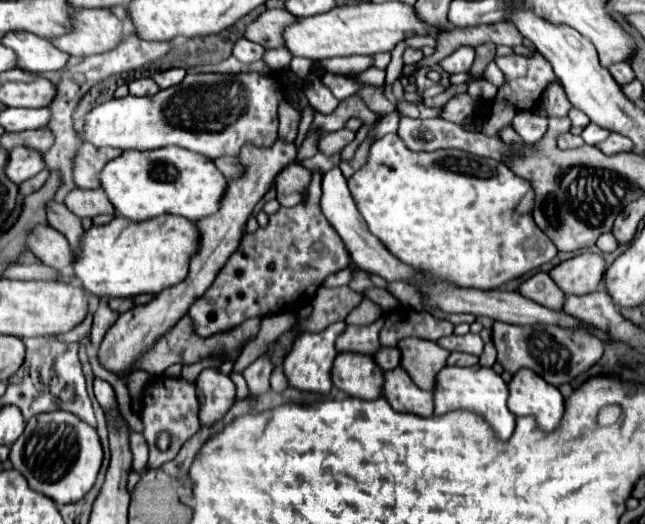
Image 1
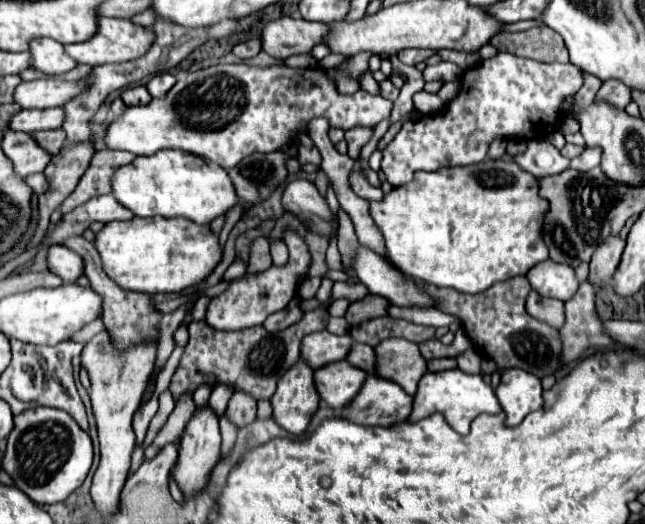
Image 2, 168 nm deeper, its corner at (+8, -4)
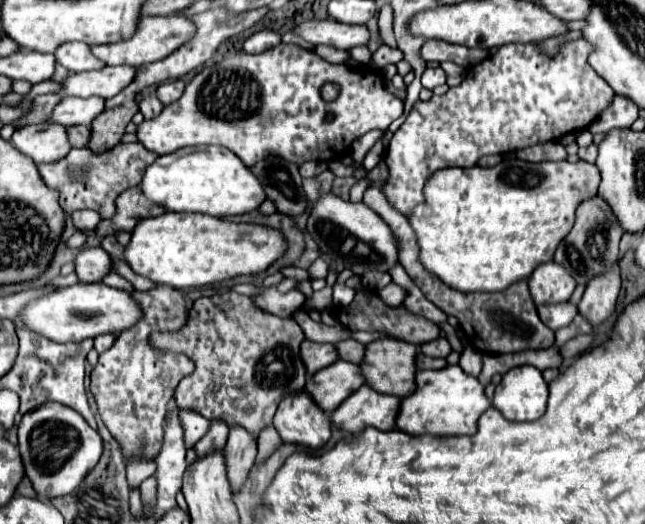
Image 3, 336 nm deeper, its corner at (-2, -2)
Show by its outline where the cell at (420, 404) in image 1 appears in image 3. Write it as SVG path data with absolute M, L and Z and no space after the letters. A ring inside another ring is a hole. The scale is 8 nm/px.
M362 385L362 389L354 391L332 413L332 421L348 433L360 433L364 427L392 431L396 427L400 403L400 397L378 393L370 385Z

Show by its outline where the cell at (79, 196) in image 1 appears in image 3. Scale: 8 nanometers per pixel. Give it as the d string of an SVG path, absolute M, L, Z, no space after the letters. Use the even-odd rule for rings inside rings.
M130 187L116 199L116 213L110 219L100 219L94 233L100 237L112 235L114 231L132 231L132 227L146 219L146 217L158 217L164 209L154 205L150 199L144 197L144 193L138 187Z

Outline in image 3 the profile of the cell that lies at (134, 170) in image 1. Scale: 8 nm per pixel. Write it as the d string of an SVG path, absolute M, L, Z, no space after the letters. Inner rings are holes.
M216 145L206 149L182 147L174 153L160 155L144 171L140 189L150 201L162 205L166 211L192 211L220 219L250 213L258 209L266 197L262 185L258 185L258 179L252 177L248 167L242 165L230 149Z

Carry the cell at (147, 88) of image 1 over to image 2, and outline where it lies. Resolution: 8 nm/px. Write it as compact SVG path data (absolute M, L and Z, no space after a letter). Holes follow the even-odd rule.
M138 85L138 87L130 87L126 91L122 91L122 101L130 107L130 105L144 105L148 103L152 97L150 93L146 91L144 85Z

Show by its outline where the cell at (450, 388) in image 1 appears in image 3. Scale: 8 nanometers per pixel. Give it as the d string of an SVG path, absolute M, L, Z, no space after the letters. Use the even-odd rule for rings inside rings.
M448 365L438 371L418 371L418 389L402 399L398 429L410 435L474 435L480 415L492 407L484 393L484 385L464 373L460 365Z

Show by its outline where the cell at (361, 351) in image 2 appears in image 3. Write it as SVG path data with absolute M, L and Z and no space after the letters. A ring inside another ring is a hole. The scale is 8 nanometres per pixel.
M346 339L346 341L338 343L338 353L340 353L340 359L344 359L344 361L360 363L360 361L364 361L366 345L362 345L362 343L354 341L354 339Z

